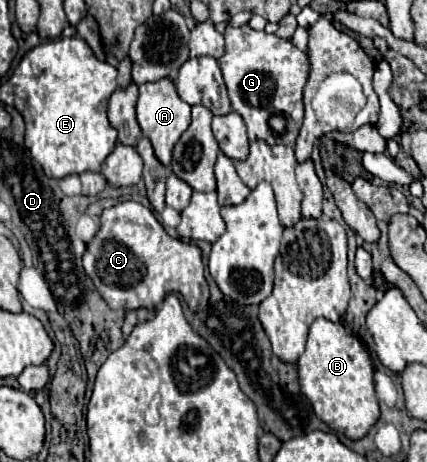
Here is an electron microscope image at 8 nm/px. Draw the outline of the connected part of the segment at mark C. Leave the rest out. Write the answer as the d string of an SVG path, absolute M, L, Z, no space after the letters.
M122 201L104 209L100 229L86 245L84 271L112 309L154 309L168 293L182 293L192 311L208 305L208 283L200 249L194 243L172 239L154 211L136 201Z

